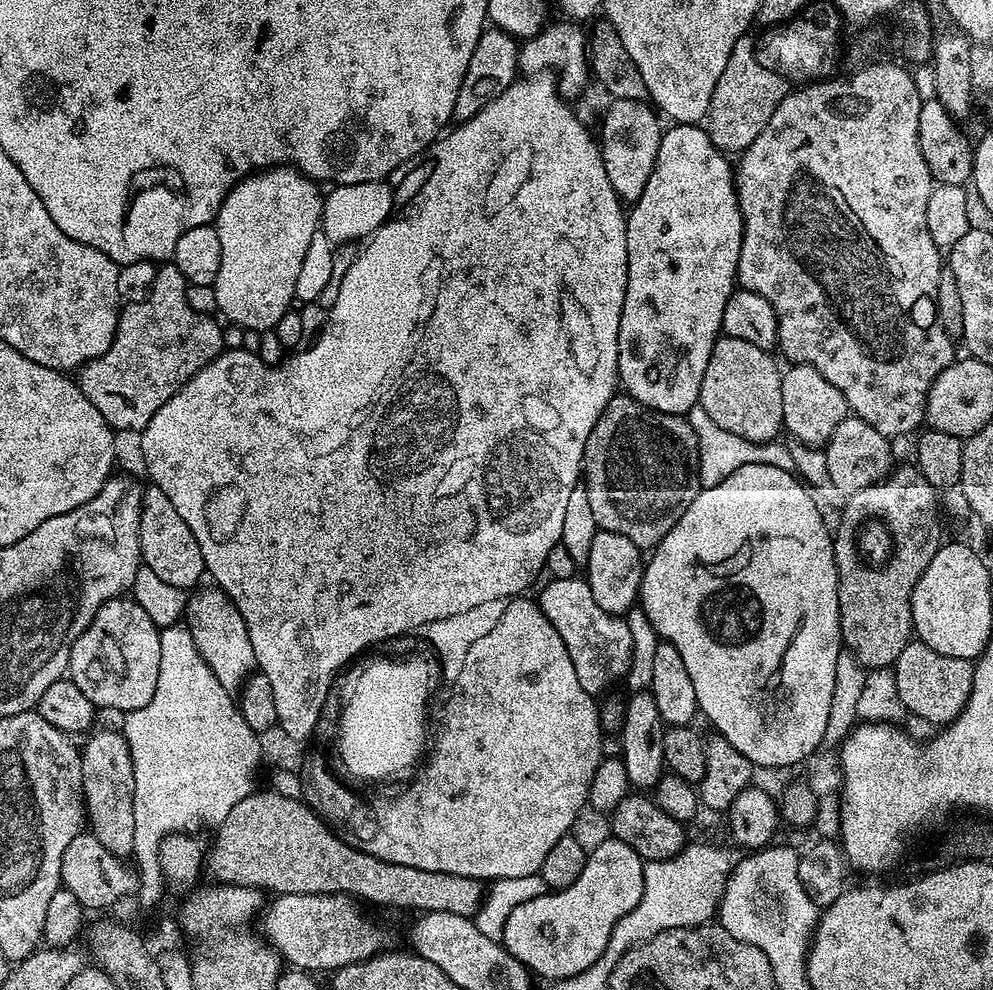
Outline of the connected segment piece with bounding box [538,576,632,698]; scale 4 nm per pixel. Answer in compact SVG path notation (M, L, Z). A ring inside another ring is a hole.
M571 576L561 580L549 579L548 585L538 595L538 603L542 614L558 630L566 650L570 654L570 662L574 662L574 674L578 674L578 682L582 682L582 690L586 690L594 698L599 697L599 692L604 692L615 680L623 681L632 665L632 639L630 626L627 619L611 616L598 602L594 602L594 594L590 594L587 579Z

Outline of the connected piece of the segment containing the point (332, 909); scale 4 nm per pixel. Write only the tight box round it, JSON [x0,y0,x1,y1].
[262,893,385,974]

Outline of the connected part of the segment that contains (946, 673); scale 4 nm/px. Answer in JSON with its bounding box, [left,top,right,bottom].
[892,638,974,726]

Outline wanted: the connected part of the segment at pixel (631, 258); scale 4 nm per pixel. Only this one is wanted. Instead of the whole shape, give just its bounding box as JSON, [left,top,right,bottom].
[618,123,744,416]

